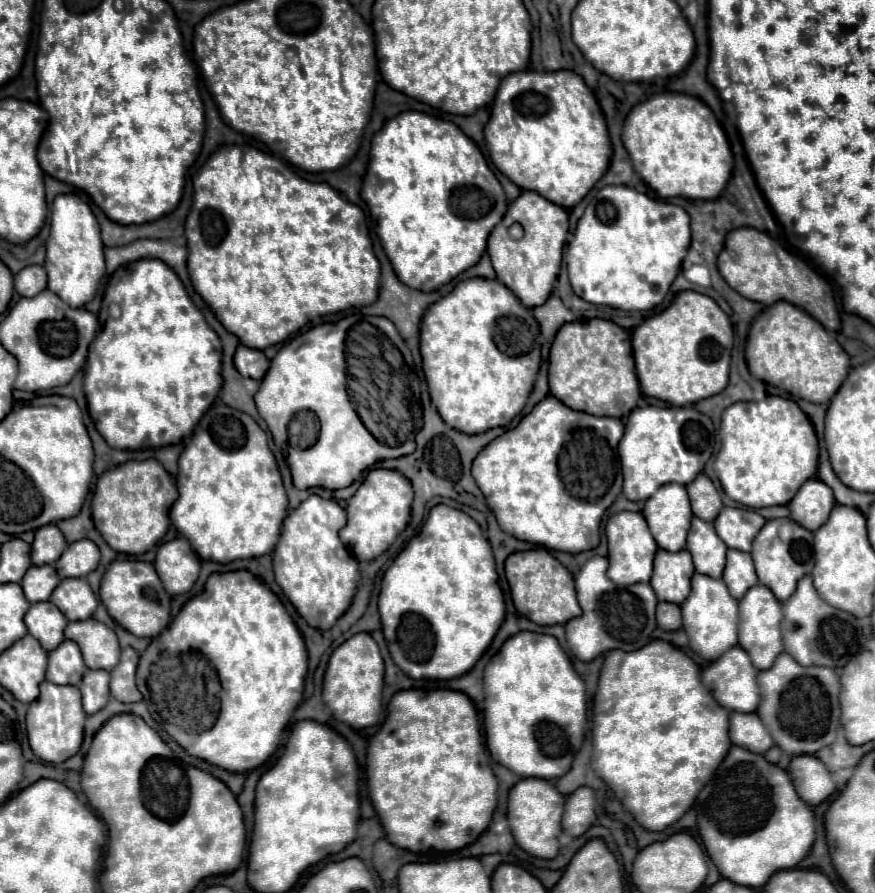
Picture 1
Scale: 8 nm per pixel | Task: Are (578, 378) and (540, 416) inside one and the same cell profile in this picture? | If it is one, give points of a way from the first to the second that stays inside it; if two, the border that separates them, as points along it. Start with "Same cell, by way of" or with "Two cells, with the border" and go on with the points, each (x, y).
Two cells, with the border (550, 394), (574, 410), (588, 412), (588, 414), (594, 414), (594, 416), (599, 417), (624, 419)

